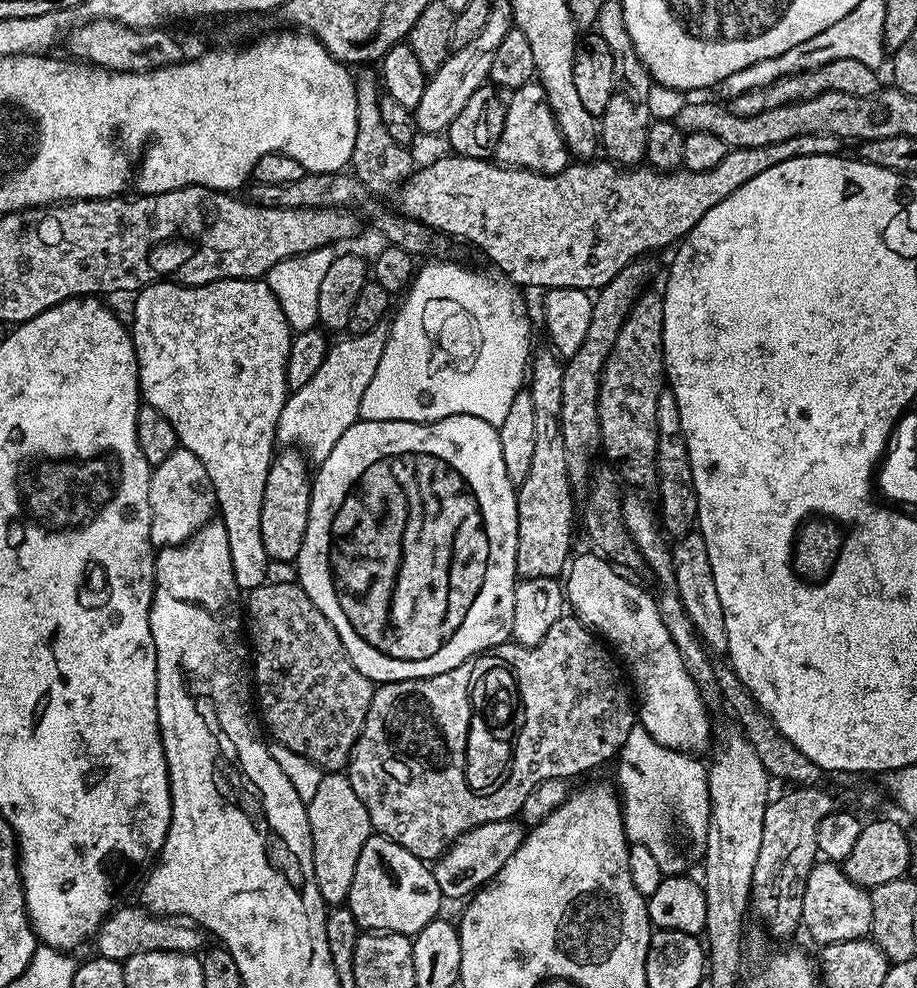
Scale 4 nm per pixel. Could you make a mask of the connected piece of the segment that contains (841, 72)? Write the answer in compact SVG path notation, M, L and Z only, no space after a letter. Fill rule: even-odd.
M838 58L834 62L826 62L826 66L818 66L814 70L806 70L798 74L790 74L786 78L778 78L770 86L762 86L758 90L748 90L746 94L738 94L727 101L727 108L742 118L750 118L750 114L762 114L762 110L774 110L774 106L786 106L794 102L802 102L806 98L816 98L823 92L855 92L867 94L878 92L882 87L877 69L866 66L863 62L854 62L854 58Z

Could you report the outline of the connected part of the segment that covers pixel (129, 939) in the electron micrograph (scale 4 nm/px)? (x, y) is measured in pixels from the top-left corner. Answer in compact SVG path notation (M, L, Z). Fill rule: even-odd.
M142 906L124 907L117 907L96 933L94 945L96 944L97 955L123 962L138 953L182 952L194 954L205 947L206 934L202 927L194 923L192 919L185 916L157 916Z

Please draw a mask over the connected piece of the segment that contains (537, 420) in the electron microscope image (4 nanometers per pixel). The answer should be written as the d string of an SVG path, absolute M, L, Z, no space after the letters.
M555 351L540 352L531 357L530 379L526 390L534 402L534 459L530 465L530 474L526 482L518 485L516 505L518 506L518 550L516 551L516 574L520 580L530 578L556 578L565 571L572 549L572 519L577 519L578 512L572 509L574 489L566 470L566 446L562 442L562 374L564 364Z

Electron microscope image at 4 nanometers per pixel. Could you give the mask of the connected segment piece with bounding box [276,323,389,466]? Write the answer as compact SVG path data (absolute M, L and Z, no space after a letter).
M387 323L379 324L374 326L374 330L366 330L366 334L345 335L340 338L345 340L337 344L335 341L329 347L314 378L310 378L302 390L291 393L284 401L276 427L277 445L295 446L313 465L318 466L324 461L330 450L334 450L338 438L342 438L342 434L346 434L346 430L350 430L350 426L361 419L362 394L366 394L366 386L370 386L374 379L374 370L378 370L378 362L382 362L388 329Z

